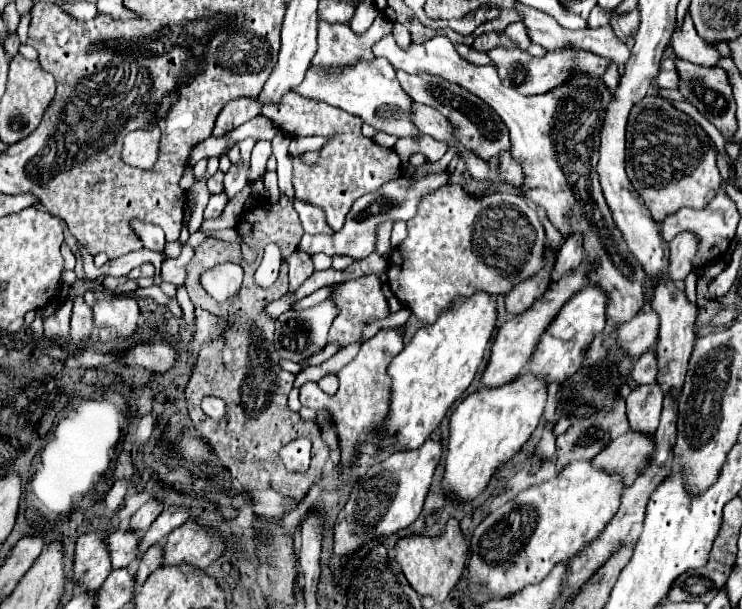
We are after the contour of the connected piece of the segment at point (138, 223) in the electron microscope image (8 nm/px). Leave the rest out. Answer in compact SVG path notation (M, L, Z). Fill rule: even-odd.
M134 218L134 222L130 222L130 228L134 230L134 234L138 234L138 238L144 244L144 248L162 252L162 248L164 248L164 232L158 226Z

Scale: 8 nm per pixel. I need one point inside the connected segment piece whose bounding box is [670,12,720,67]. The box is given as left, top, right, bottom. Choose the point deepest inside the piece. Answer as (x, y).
(687, 46)

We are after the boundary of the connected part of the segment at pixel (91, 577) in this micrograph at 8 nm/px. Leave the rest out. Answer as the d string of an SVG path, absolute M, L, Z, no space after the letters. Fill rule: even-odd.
M88 532L78 538L74 554L74 582L86 592L96 592L108 578L110 554L106 554L106 534Z

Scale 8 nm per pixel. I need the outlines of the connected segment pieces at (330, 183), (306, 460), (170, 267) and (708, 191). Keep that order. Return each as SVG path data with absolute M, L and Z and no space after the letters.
M290 92L286 94L286 98L282 98L282 102L278 102L278 106L262 106L262 116L270 118L276 126L280 126L282 132L294 138L330 136L328 142L320 148L320 156L314 166L306 166L300 156L294 156L292 184L294 184L296 198L324 210L326 220L334 232L342 230L344 218L348 214L348 208L354 204L354 200L398 178L398 166L400 166L398 154L392 148L378 146L372 138L366 138L362 134L364 122L344 110Z
M298 438L282 448L280 456L290 472L303 472L308 470L311 460L312 443L306 438Z
M188 226L182 228L180 234L180 244L182 244L182 252L178 258L174 260L164 260L162 268L160 268L160 278L164 282L170 282L174 286L182 286L184 284L184 274L186 274L186 264L192 260L194 250L192 246L188 246Z
M646 96L630 112L626 128L626 172L654 222L662 222L684 206L704 208L722 184L716 166L716 148L704 130L688 114L658 96Z

